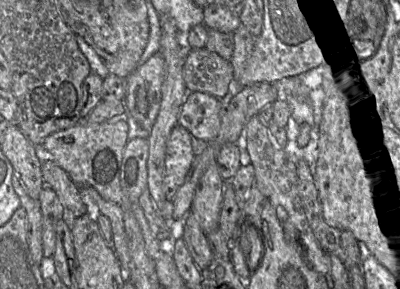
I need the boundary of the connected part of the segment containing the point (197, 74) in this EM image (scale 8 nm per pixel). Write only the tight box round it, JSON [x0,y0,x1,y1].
[183,47,234,98]

